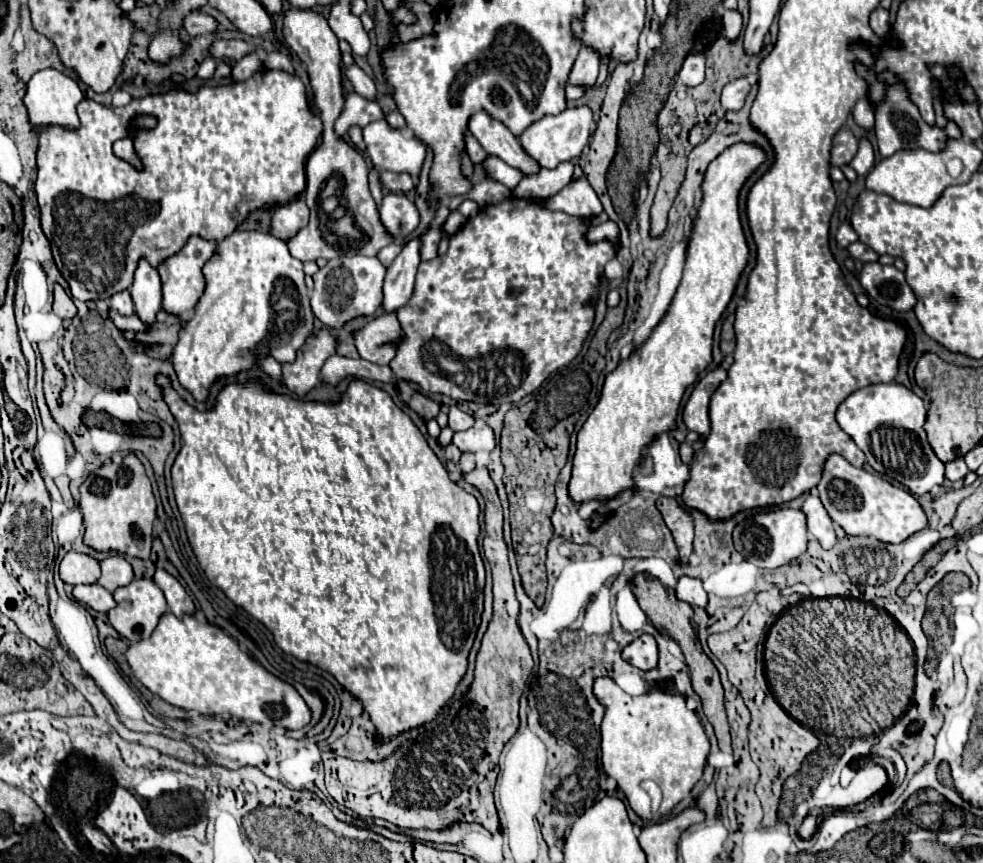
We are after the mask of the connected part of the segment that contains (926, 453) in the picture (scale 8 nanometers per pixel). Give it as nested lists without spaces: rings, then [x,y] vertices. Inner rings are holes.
[[[872,384],[854,392],[840,404],[836,420],[840,428],[854,438],[854,442],[866,454],[868,464],[878,474],[898,480],[914,496],[922,496],[934,486],[944,484],[944,464],[936,458],[922,428],[926,422],[926,404],[902,384]],[[886,454],[888,466],[884,464]]]

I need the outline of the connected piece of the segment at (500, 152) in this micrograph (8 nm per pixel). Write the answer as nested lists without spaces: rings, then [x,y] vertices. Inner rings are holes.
[[[484,110],[476,112],[470,118],[470,132],[490,156],[504,160],[508,166],[520,170],[524,176],[540,172],[540,164],[534,158],[528,158],[516,136],[502,122],[490,118]]]

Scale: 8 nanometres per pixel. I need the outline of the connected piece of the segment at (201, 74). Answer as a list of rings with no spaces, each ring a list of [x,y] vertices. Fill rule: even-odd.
[[[207,58],[199,67],[197,77],[201,79],[213,79],[215,77],[215,70],[217,67],[217,60],[215,58]]]

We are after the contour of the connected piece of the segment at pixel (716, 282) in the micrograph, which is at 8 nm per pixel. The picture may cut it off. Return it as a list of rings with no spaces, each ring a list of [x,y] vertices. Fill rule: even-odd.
[[[734,144],[726,148],[704,172],[702,180],[702,202],[698,206],[698,214],[692,224],[692,232],[688,238],[688,254],[684,262],[684,272],[680,286],[670,302],[664,318],[652,328],[646,342],[642,342],[628,358],[620,360],[618,366],[606,376],[600,402],[588,416],[586,424],[578,432],[578,444],[572,466],[572,480],[568,492],[574,502],[582,504],[598,496],[614,496],[620,492],[632,490],[632,474],[640,464],[644,448],[654,440],[660,432],[672,430],[676,426],[676,416],[680,408],[680,400],[684,390],[696,382],[700,372],[708,368],[712,362],[712,334],[718,318],[726,310],[736,282],[748,262],[748,244],[742,232],[740,214],[738,214],[738,194],[746,178],[766,160],[766,154],[754,144]]]

